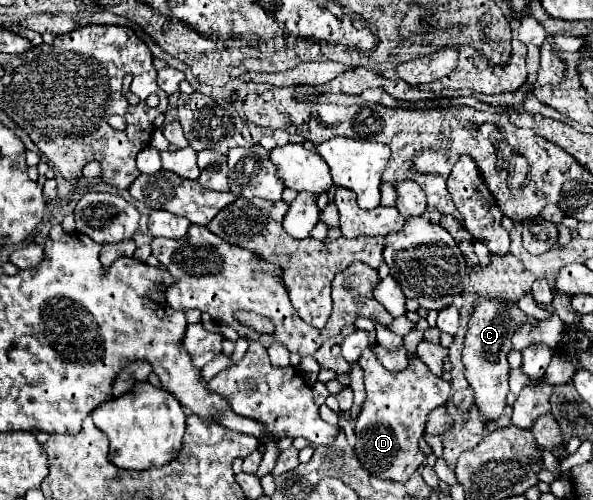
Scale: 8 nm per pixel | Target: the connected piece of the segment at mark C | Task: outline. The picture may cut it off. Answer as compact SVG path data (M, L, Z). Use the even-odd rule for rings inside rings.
M481 298L475 306L475 314L469 320L469 330L465 336L463 348L463 364L465 364L465 378L475 392L475 404L483 414L485 422L493 422L505 412L505 396L509 392L507 386L507 352L511 350L511 336L515 328L527 322L527 314L523 314L513 302L505 300L485 300Z

